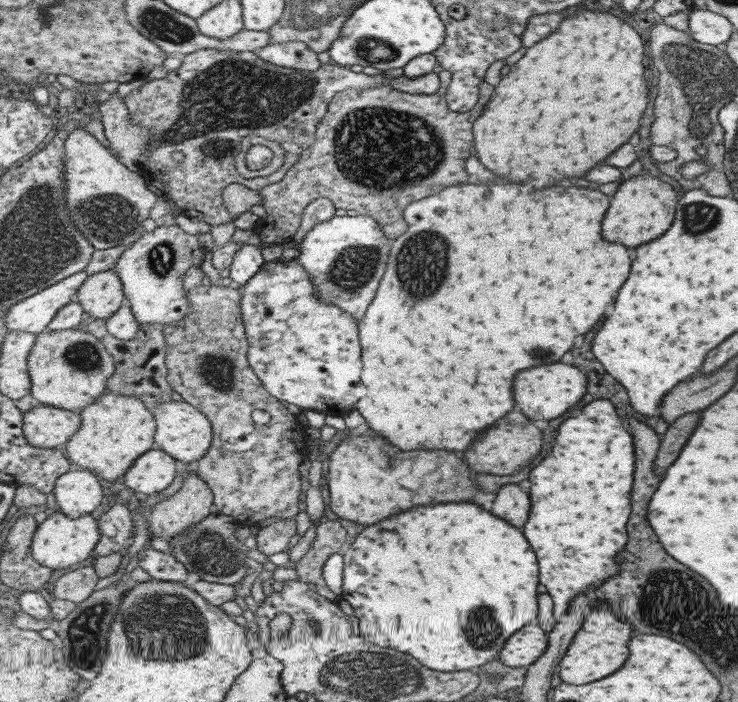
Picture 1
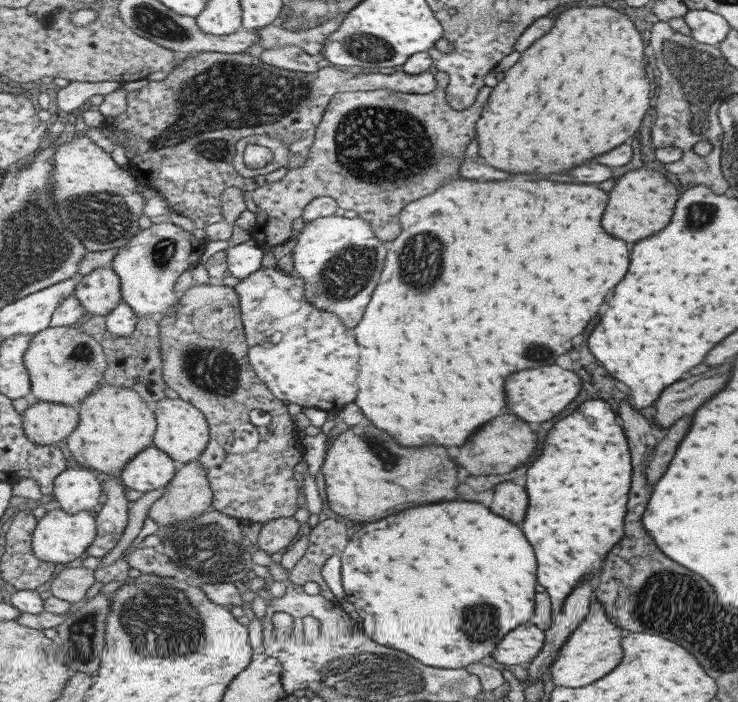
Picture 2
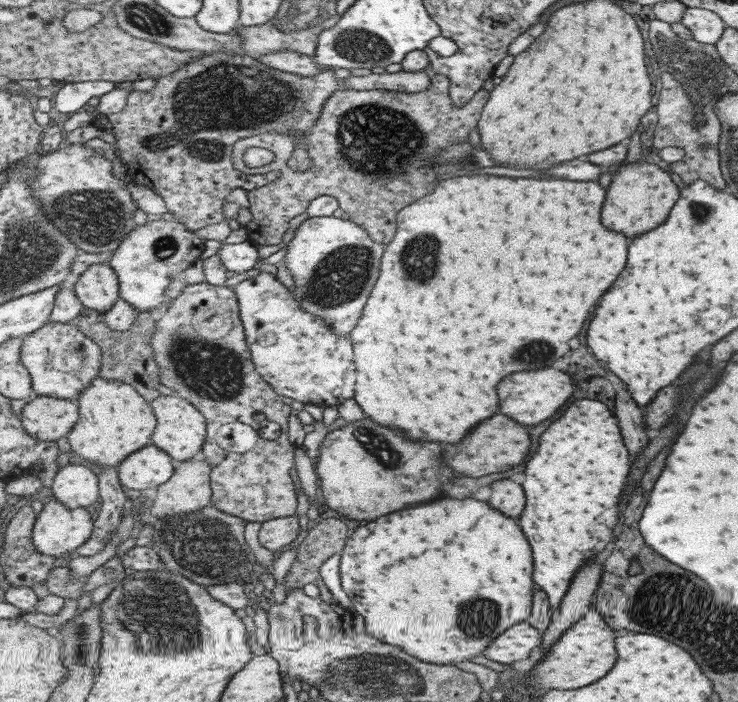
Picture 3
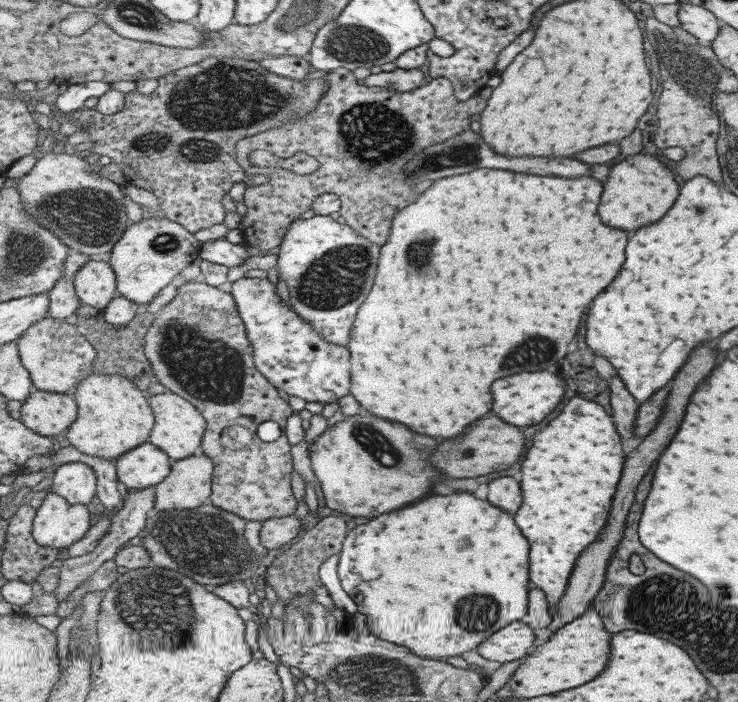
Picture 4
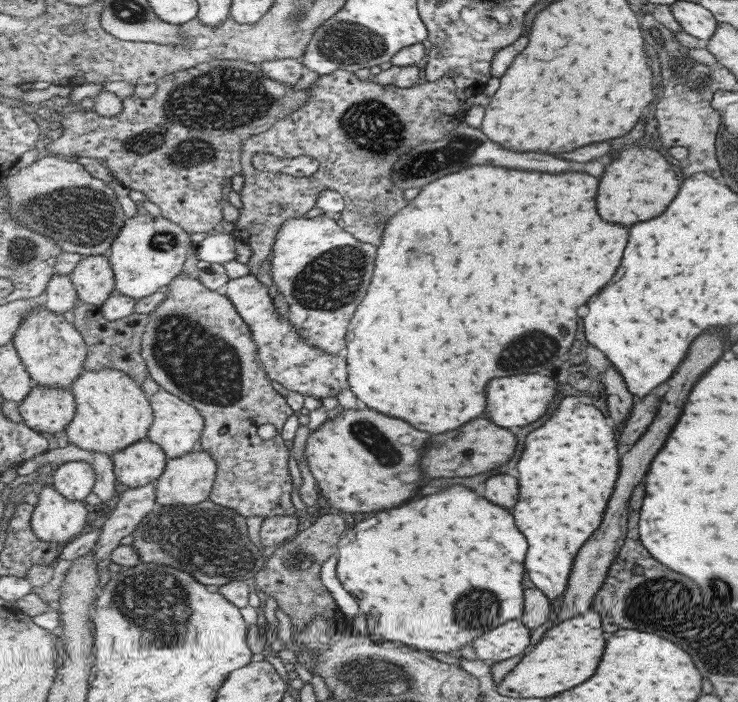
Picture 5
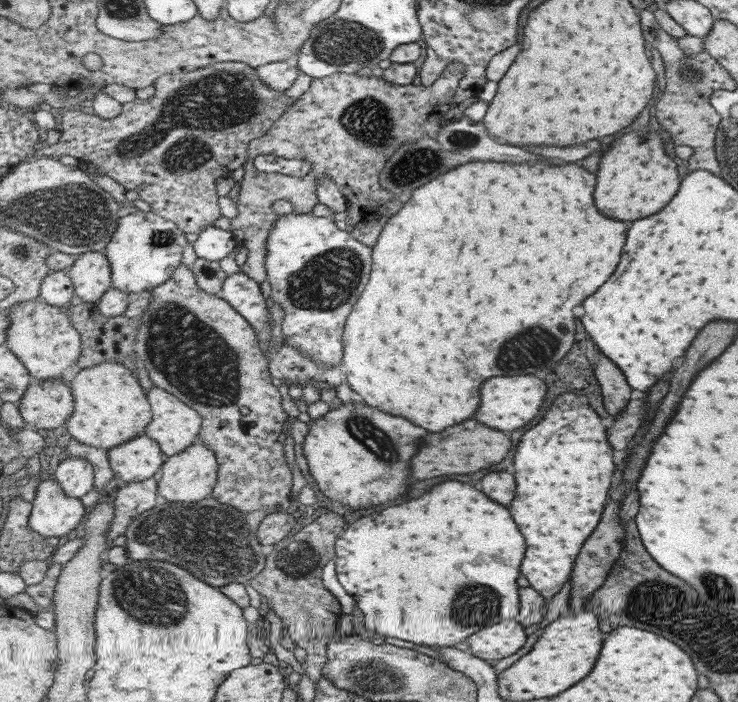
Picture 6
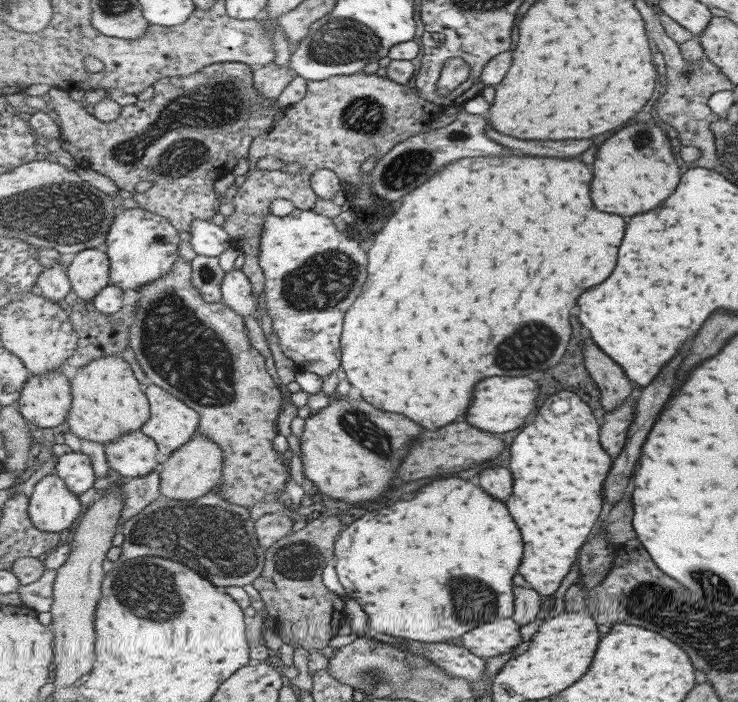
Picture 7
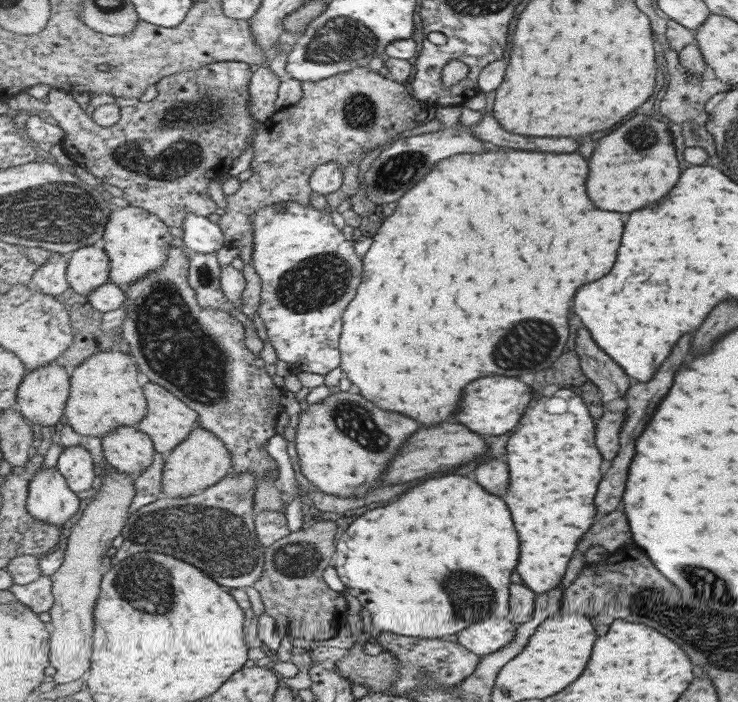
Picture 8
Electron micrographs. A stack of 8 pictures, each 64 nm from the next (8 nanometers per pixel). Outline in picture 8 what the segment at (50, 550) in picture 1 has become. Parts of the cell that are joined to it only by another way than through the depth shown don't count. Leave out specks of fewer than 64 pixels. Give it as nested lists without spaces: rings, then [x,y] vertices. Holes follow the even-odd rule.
[[[58,466],[40,468],[29,484],[27,508],[45,526],[67,529],[81,513],[81,499]]]

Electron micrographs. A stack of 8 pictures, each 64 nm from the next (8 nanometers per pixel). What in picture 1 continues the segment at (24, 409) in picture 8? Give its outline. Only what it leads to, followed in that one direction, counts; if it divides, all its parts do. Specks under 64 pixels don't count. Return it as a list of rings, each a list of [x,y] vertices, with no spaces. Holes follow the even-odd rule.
[[[41,405],[24,413],[25,436],[37,448],[64,448],[81,424],[81,413],[73,410]]]

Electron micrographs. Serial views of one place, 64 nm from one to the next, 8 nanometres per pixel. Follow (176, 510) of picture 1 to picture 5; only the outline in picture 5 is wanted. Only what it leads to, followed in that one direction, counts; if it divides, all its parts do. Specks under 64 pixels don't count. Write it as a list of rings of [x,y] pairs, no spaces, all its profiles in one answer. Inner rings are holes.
[[[198,447],[185,456],[170,459],[166,472],[156,482],[157,502],[159,505],[181,506],[199,504],[210,499],[218,476],[218,462],[209,452]]]

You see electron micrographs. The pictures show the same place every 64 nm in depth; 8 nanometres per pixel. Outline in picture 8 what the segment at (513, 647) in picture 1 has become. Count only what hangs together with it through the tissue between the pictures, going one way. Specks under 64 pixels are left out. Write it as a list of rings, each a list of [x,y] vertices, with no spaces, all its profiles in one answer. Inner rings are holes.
[[[507,617],[491,618],[461,632],[457,642],[481,658],[495,655],[518,638],[518,626]]]

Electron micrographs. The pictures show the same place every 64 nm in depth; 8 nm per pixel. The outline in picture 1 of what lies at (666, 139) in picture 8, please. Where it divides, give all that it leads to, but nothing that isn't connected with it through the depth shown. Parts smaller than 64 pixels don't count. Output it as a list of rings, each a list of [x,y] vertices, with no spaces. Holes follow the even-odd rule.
[[[646,172],[630,178],[613,196],[611,212],[607,212],[607,220],[603,222],[603,238],[607,242],[621,242],[627,248],[639,248],[653,242],[673,226],[679,201],[679,194],[671,188],[671,184]]]

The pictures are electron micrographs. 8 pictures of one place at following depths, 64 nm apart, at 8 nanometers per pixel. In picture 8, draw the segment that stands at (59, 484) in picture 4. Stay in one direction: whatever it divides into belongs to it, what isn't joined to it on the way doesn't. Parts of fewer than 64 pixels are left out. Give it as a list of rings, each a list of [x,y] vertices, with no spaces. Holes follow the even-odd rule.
[[[81,446],[65,447],[58,462],[59,472],[66,476],[68,484],[76,493],[93,488],[97,478],[95,467],[93,454]]]

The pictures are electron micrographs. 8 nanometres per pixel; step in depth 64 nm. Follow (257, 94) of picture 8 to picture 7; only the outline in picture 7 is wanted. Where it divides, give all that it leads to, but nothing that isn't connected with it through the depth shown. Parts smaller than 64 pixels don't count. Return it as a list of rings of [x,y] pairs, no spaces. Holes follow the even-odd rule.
[[[269,63],[254,71],[255,87],[259,93],[265,95],[265,99],[277,99],[279,94],[293,82],[296,74],[290,64],[279,66]]]

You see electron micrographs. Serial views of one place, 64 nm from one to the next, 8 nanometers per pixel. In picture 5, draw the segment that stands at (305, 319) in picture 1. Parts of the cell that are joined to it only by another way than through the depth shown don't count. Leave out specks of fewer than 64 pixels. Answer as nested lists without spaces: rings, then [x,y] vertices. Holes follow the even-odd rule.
[[[248,274],[231,279],[223,291],[231,297],[238,313],[251,326],[251,332],[259,346],[259,362],[271,380],[288,391],[298,392],[302,396],[315,396],[321,400],[339,396],[343,390],[350,388],[346,354],[327,353],[321,347],[307,341],[297,331],[295,323],[291,323],[288,315],[285,315],[285,318],[279,316],[269,288],[263,282],[259,282],[255,275]]]

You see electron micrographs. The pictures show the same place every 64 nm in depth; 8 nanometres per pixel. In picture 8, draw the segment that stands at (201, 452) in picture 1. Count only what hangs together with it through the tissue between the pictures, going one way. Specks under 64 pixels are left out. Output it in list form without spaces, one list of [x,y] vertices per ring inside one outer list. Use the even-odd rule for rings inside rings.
[[[149,380],[144,384],[144,388],[149,411],[147,416],[139,422],[137,428],[151,436],[156,450],[167,456],[171,454],[171,451],[179,447],[179,444],[182,444],[183,440],[186,440],[187,436],[190,436],[194,428],[199,425],[199,413],[195,409],[191,409],[178,396],[169,392],[167,388],[163,388],[163,385],[155,384],[155,382]]]

